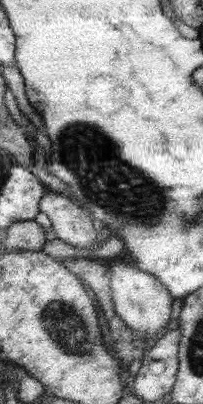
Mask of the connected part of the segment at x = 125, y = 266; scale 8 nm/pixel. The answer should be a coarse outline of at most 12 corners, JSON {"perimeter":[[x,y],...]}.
{"perimeter":[[133,261],[113,262],[117,312],[153,340],[174,295]]}

